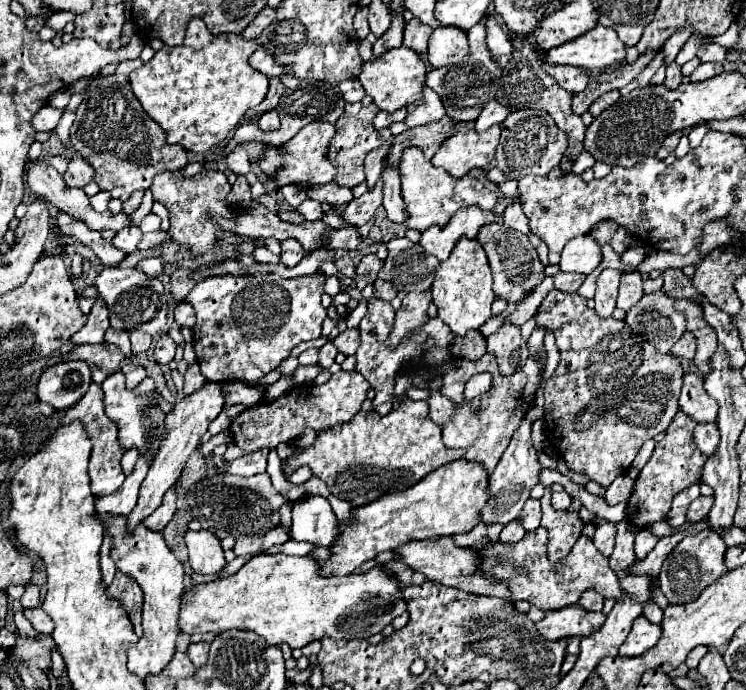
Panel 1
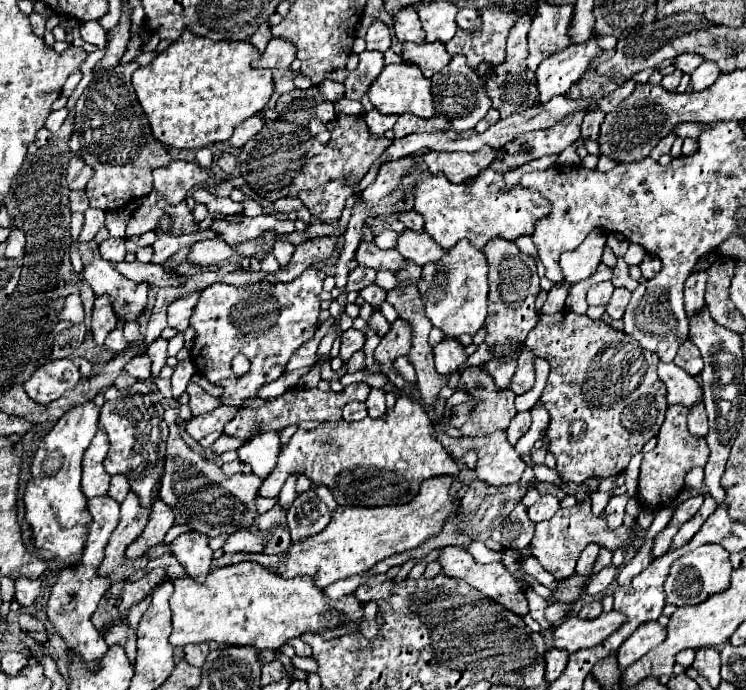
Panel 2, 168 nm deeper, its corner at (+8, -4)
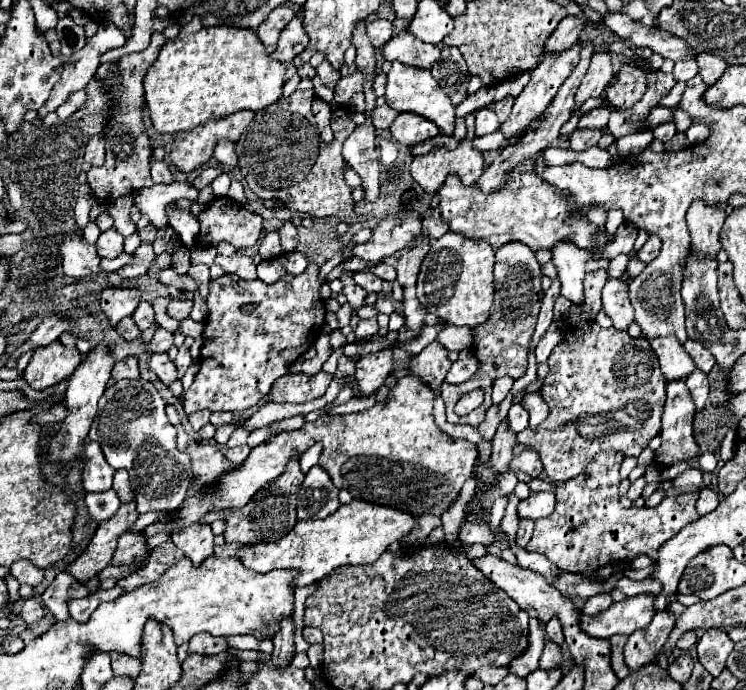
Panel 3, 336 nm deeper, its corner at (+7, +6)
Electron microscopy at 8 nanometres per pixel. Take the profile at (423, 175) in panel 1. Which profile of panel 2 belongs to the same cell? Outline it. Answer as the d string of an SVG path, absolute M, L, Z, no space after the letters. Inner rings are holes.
M486 169L472 183L450 183L444 175L432 175L424 171L414 183L414 211L424 217L424 231L434 237L434 241L450 249L460 239L472 241L474 247L482 249L492 237L502 237L514 241L518 235L532 235L534 221L546 217L550 211L548 201L536 189L512 187L510 191L502 183L498 171Z

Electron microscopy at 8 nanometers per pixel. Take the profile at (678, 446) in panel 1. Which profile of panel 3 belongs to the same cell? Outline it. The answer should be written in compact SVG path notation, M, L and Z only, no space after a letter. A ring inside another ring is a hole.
M683 381L667 383L661 447L655 451L655 463L659 467L667 467L677 461L697 459L699 447L693 437L693 415L695 405L689 397L687 385Z

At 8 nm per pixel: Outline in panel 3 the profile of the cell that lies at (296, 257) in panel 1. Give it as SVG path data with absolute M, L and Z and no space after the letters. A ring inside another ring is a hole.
M285 221L283 227L279 229L279 237L281 237L281 245L287 253L295 251L297 245L297 227L293 225L293 221Z

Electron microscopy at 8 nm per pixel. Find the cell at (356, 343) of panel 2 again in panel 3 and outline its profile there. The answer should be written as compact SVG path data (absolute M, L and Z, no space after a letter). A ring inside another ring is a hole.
M361 319L355 329L355 335L357 335L357 339L367 339L367 337L375 335L377 331L379 331L377 319Z

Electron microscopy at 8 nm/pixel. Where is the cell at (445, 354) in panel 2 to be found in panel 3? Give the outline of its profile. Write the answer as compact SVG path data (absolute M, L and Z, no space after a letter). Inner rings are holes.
M437 341L427 345L419 355L411 357L407 369L411 375L419 377L433 393L439 393L445 375L451 367L451 361L447 359L447 349L441 347Z

